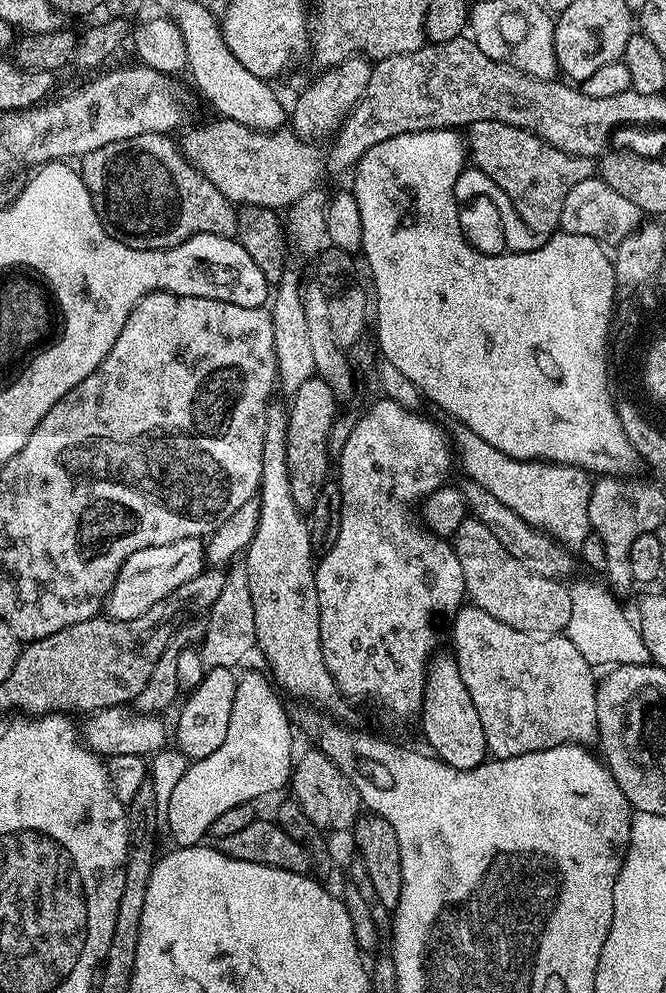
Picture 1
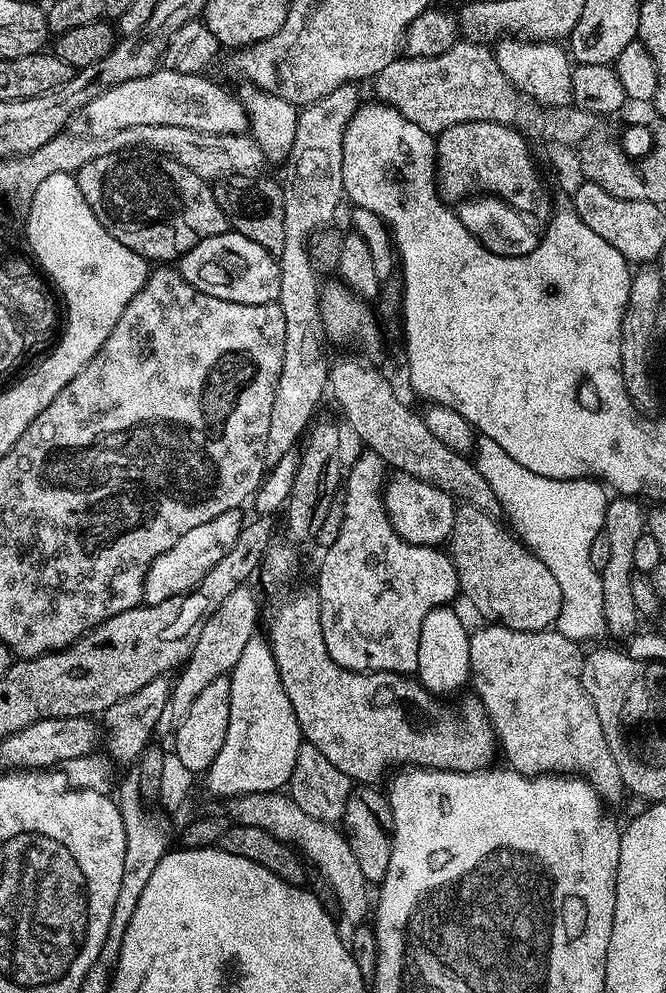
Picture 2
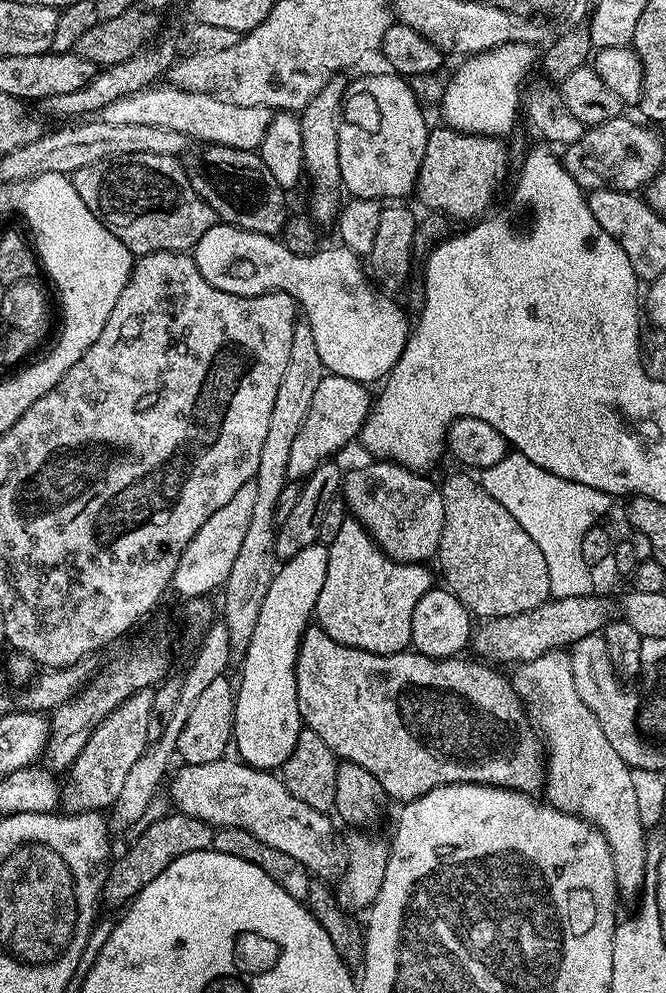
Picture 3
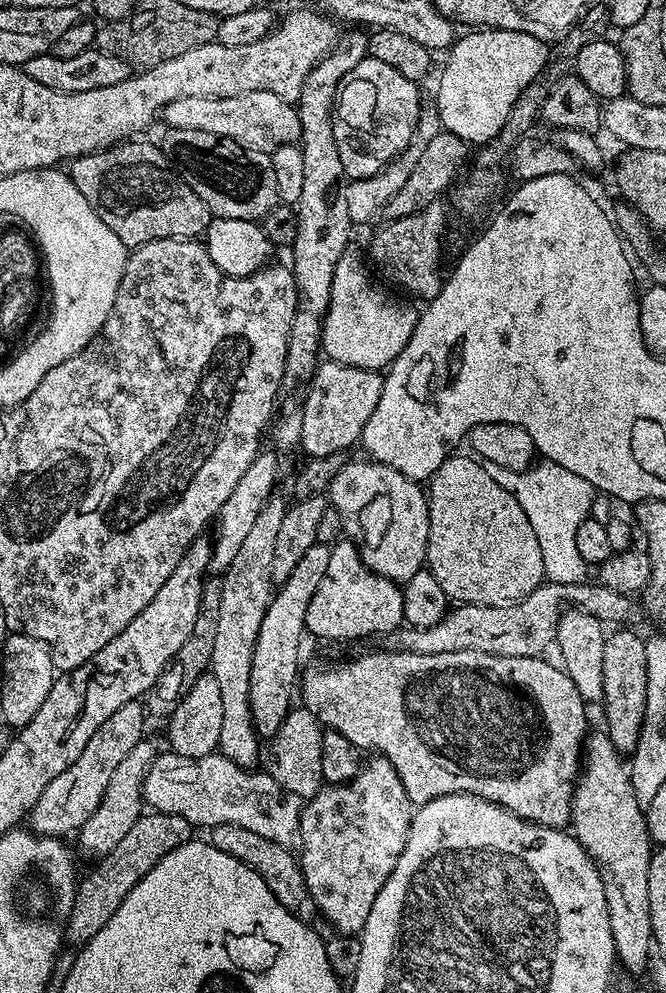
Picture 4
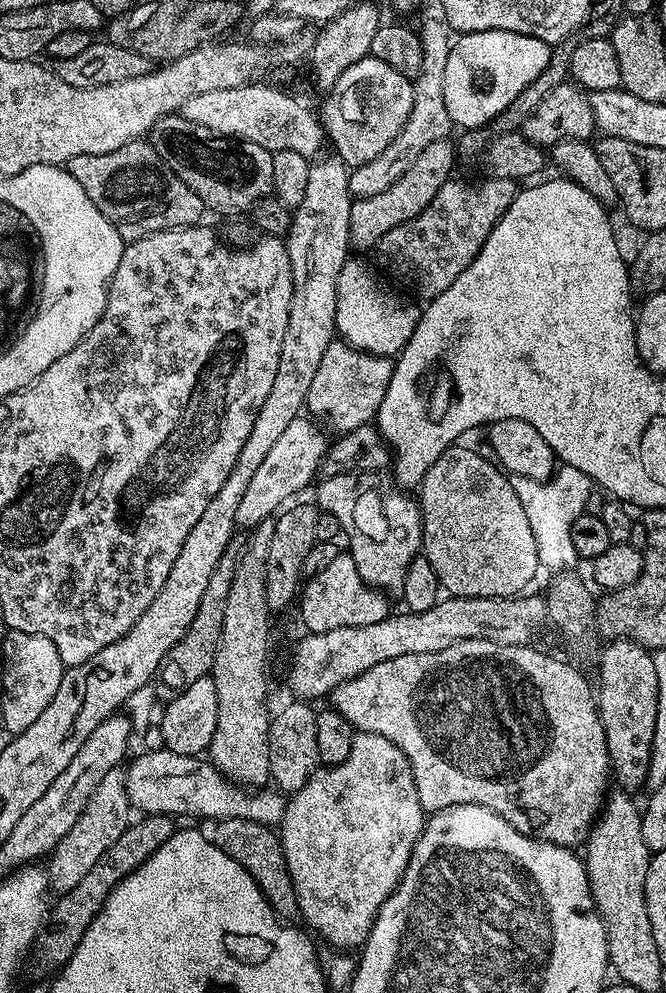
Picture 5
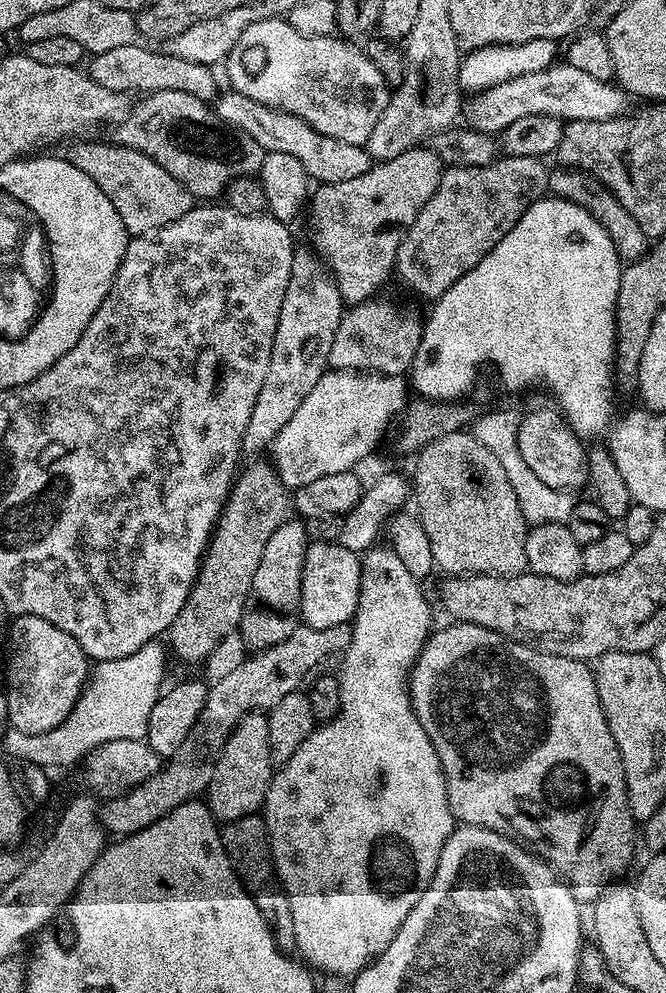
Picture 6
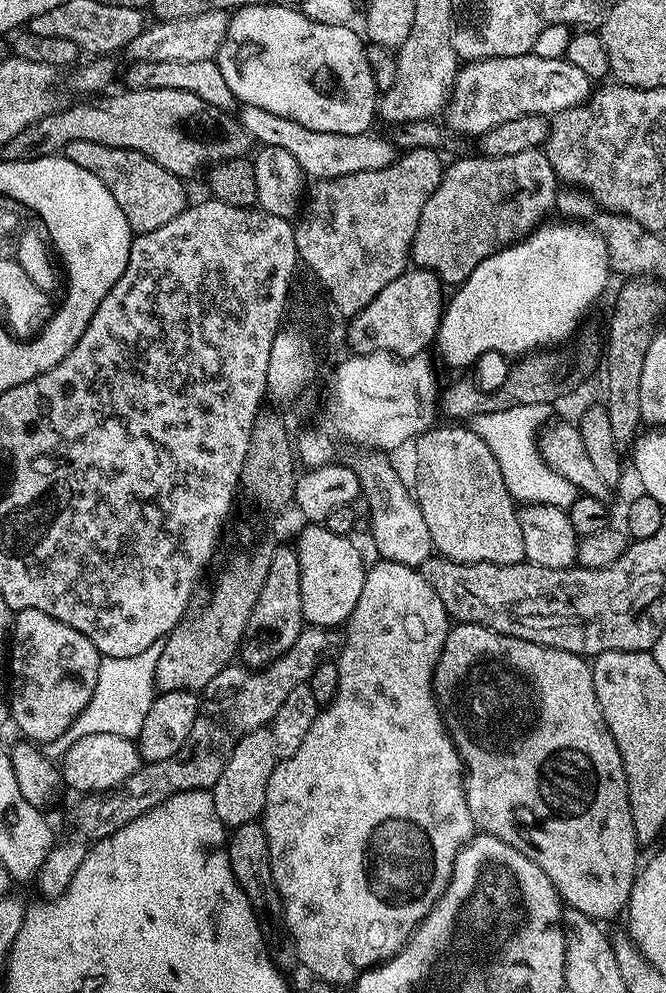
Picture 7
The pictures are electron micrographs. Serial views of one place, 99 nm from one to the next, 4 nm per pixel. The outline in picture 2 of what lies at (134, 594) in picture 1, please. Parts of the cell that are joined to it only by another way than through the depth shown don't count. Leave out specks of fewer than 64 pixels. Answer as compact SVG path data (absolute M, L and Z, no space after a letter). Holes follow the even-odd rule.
M240 508L226 510L218 514L218 518L210 518L210 522L203 526L182 534L182 538L178 538L178 542L174 542L174 546L170 546L166 554L158 554L144 578L143 603L166 602L166 598L190 592L198 582L202 582L204 575L232 549L234 542L238 542L238 534L246 523L245 517L240 517L241 514Z

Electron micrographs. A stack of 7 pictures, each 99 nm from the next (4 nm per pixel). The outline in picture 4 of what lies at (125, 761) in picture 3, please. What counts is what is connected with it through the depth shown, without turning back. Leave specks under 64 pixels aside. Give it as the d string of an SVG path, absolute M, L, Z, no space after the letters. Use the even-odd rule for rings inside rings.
M140 700L126 702L98 730L94 730L94 738L86 742L86 750L74 758L74 762L62 774L58 774L46 790L39 795L38 802L32 807L28 815L31 829L37 835L66 836L66 833L79 831L98 808L114 770L121 765L122 760L130 754L130 750L137 746L140 740L145 739L145 719L143 703ZM31 822L31 823L30 823Z

